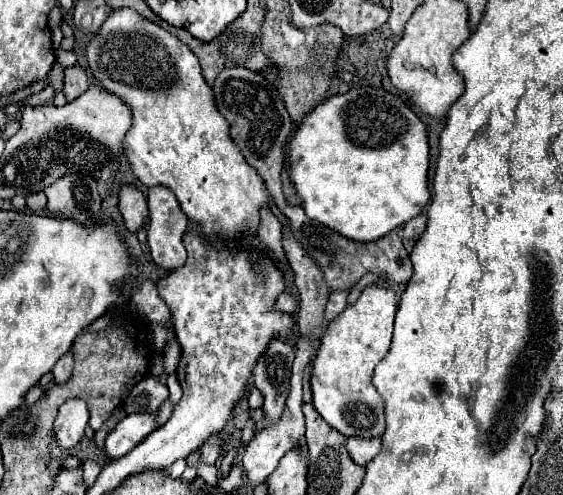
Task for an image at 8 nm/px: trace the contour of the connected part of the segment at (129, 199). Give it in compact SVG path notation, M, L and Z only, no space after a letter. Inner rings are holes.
M122 187L120 191L120 205L118 205L126 231L136 233L140 227L148 227L150 217L148 217L148 207L146 207L146 197L134 189L134 187Z

